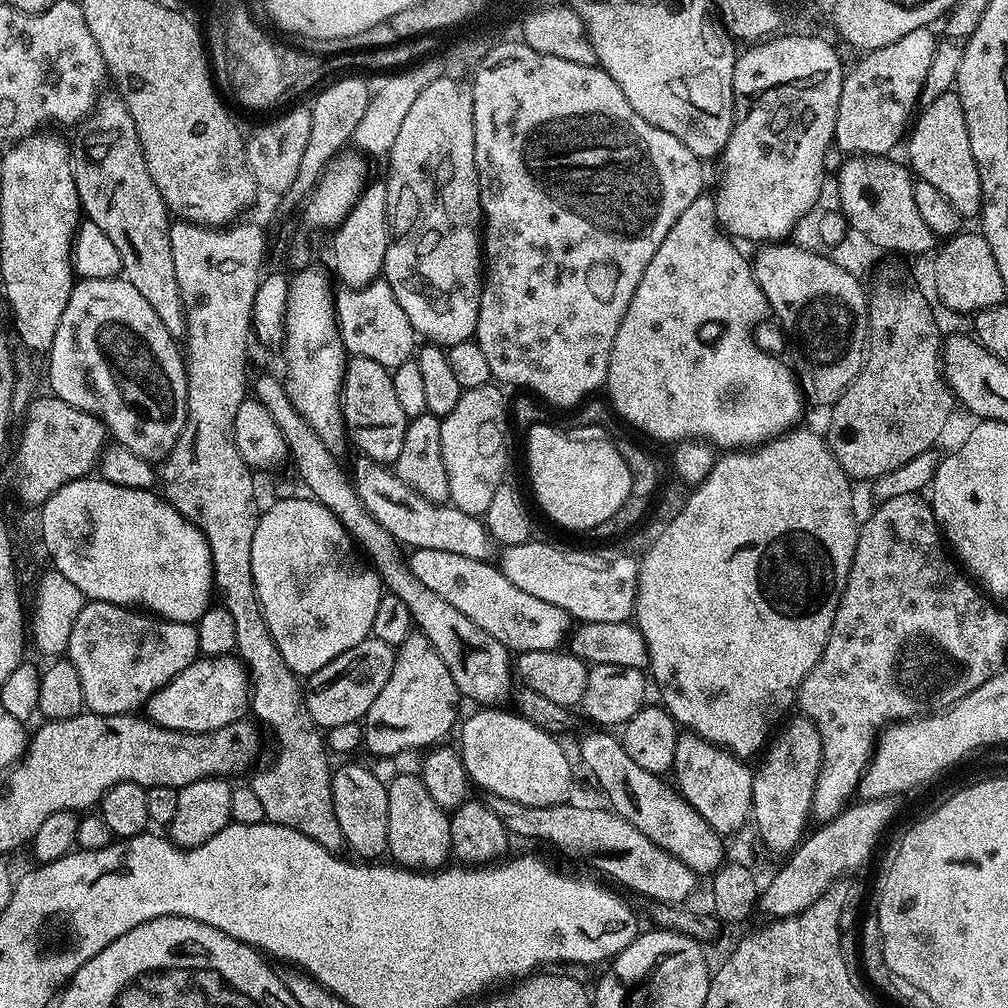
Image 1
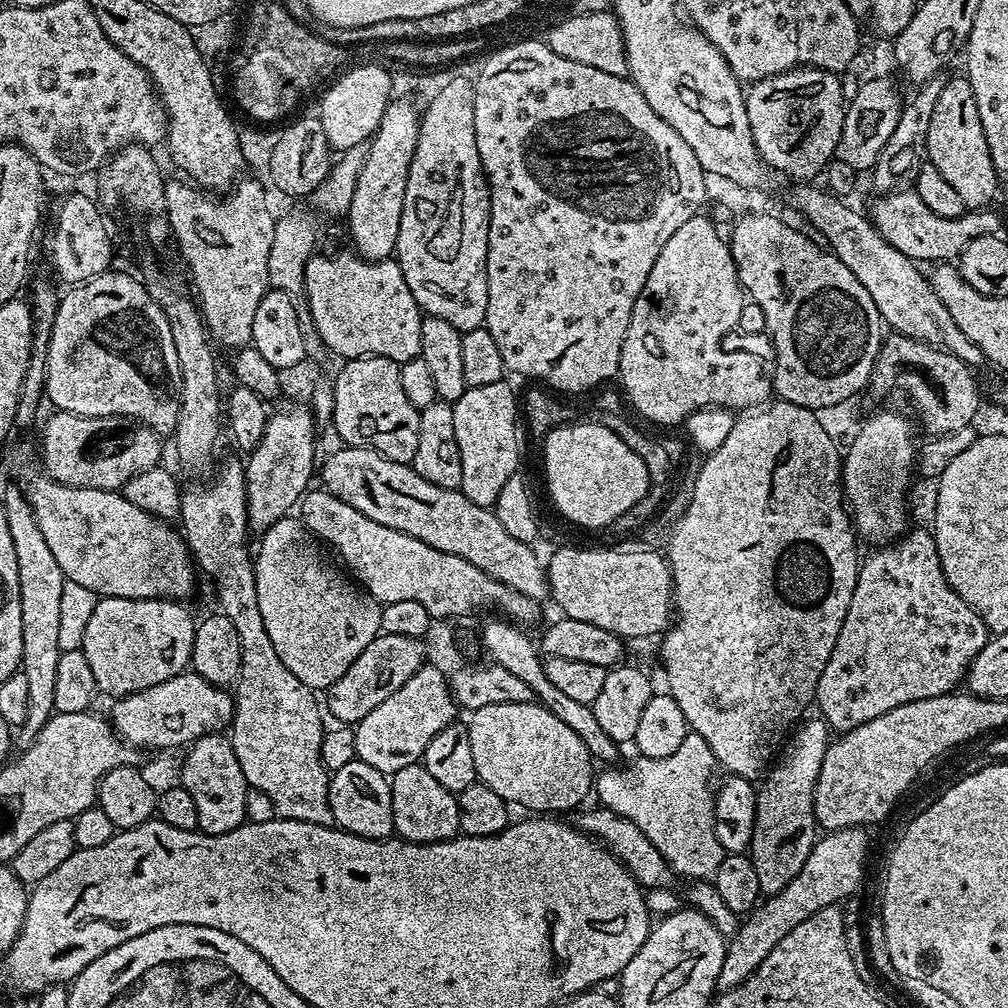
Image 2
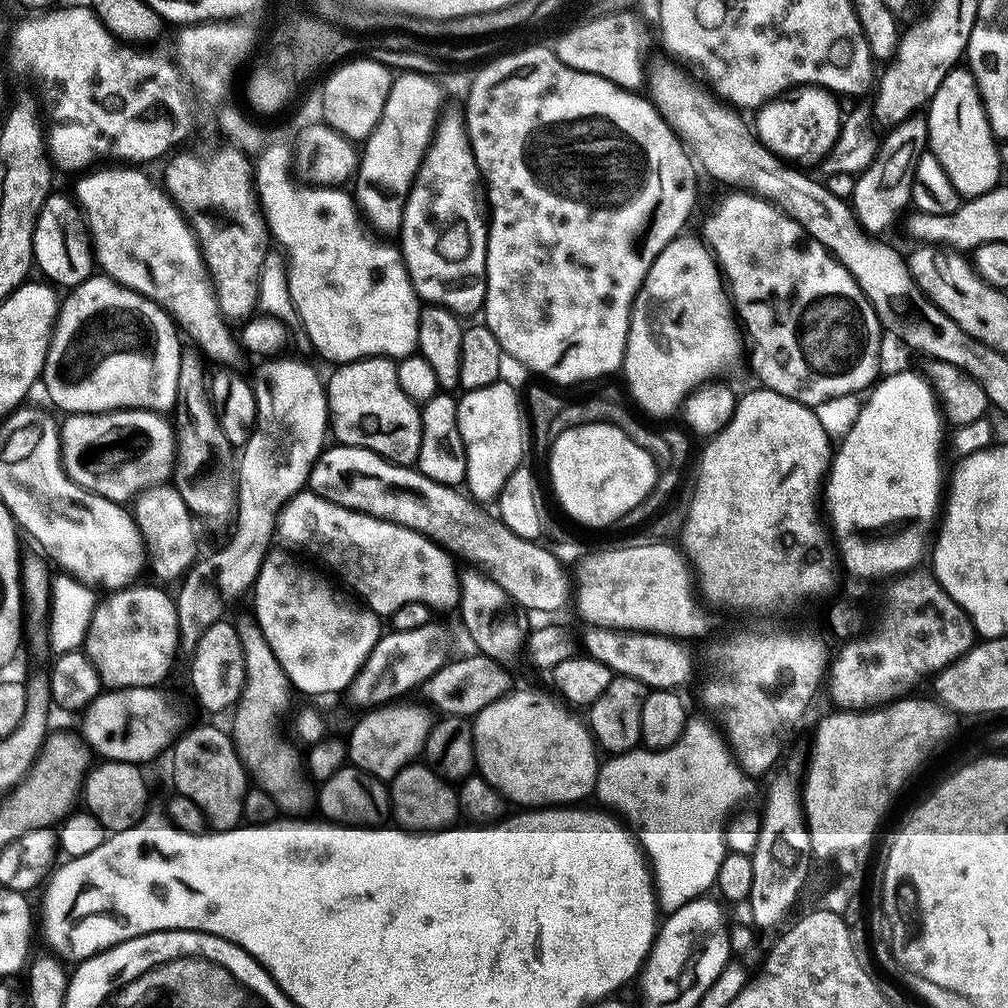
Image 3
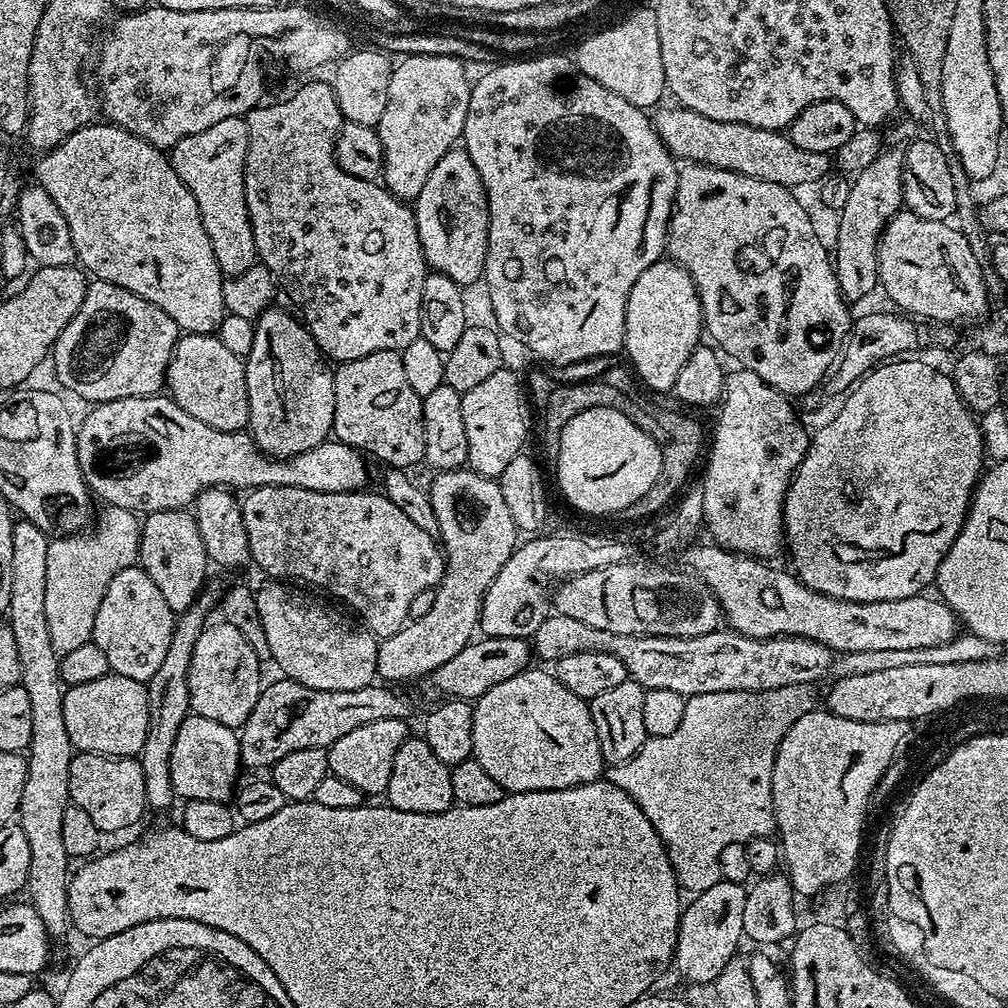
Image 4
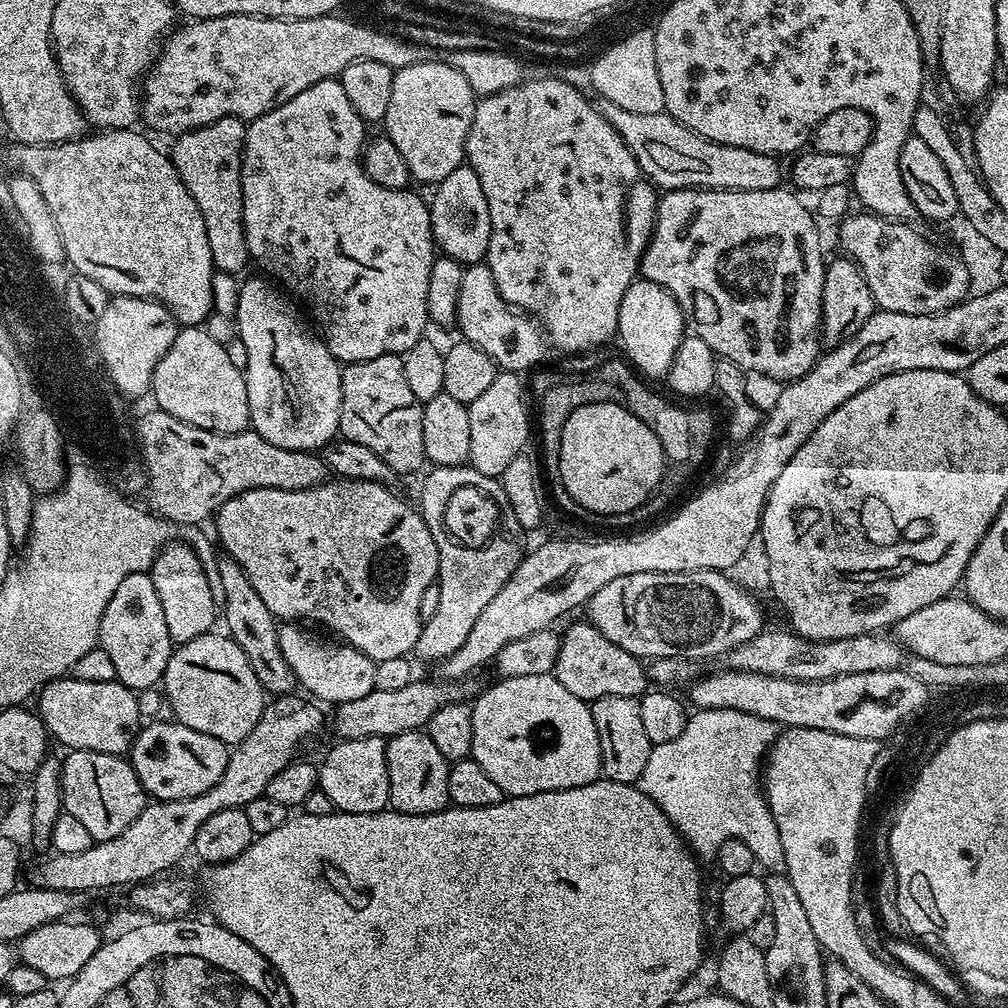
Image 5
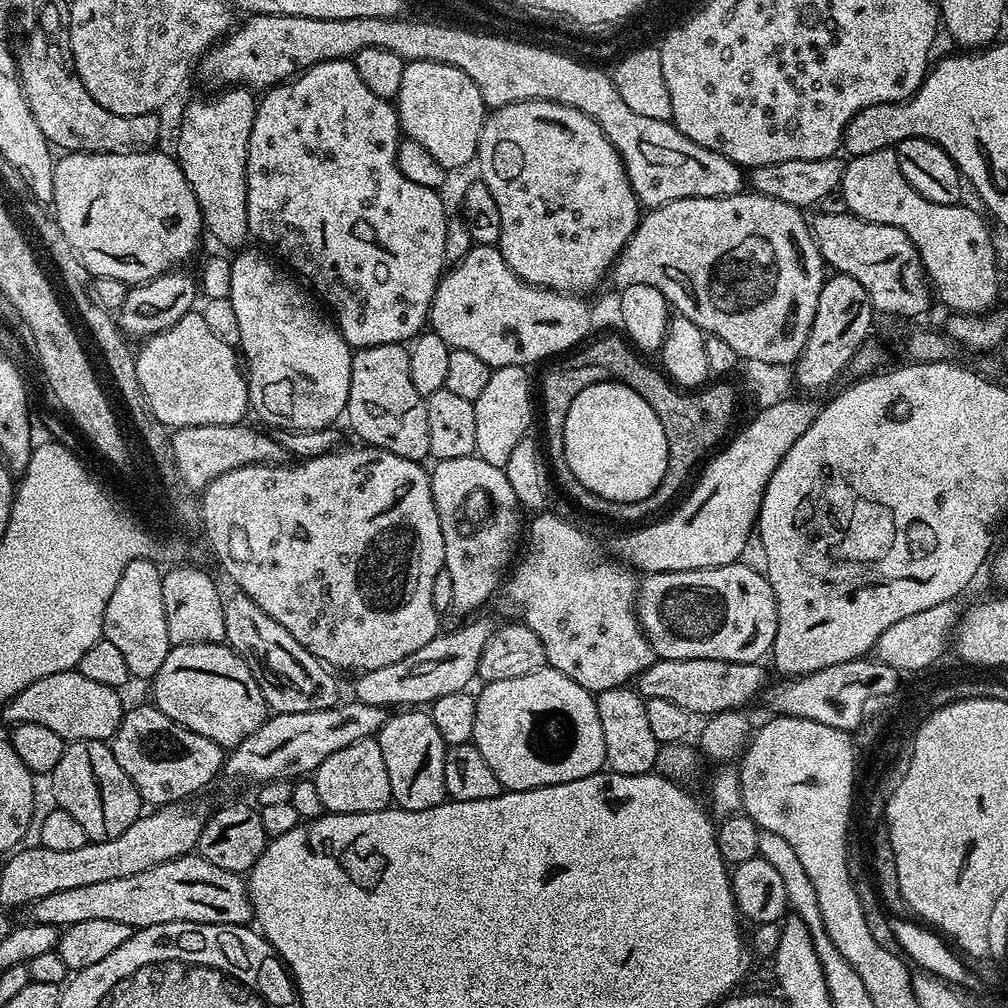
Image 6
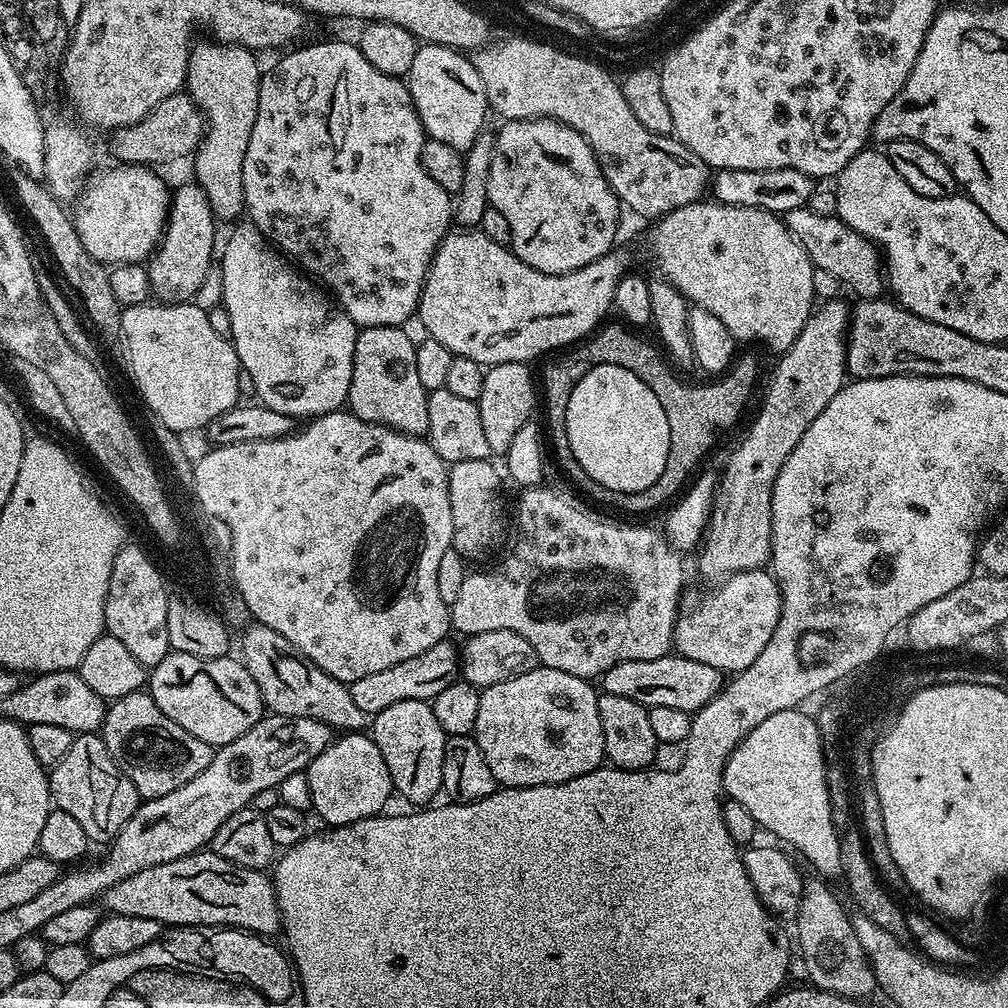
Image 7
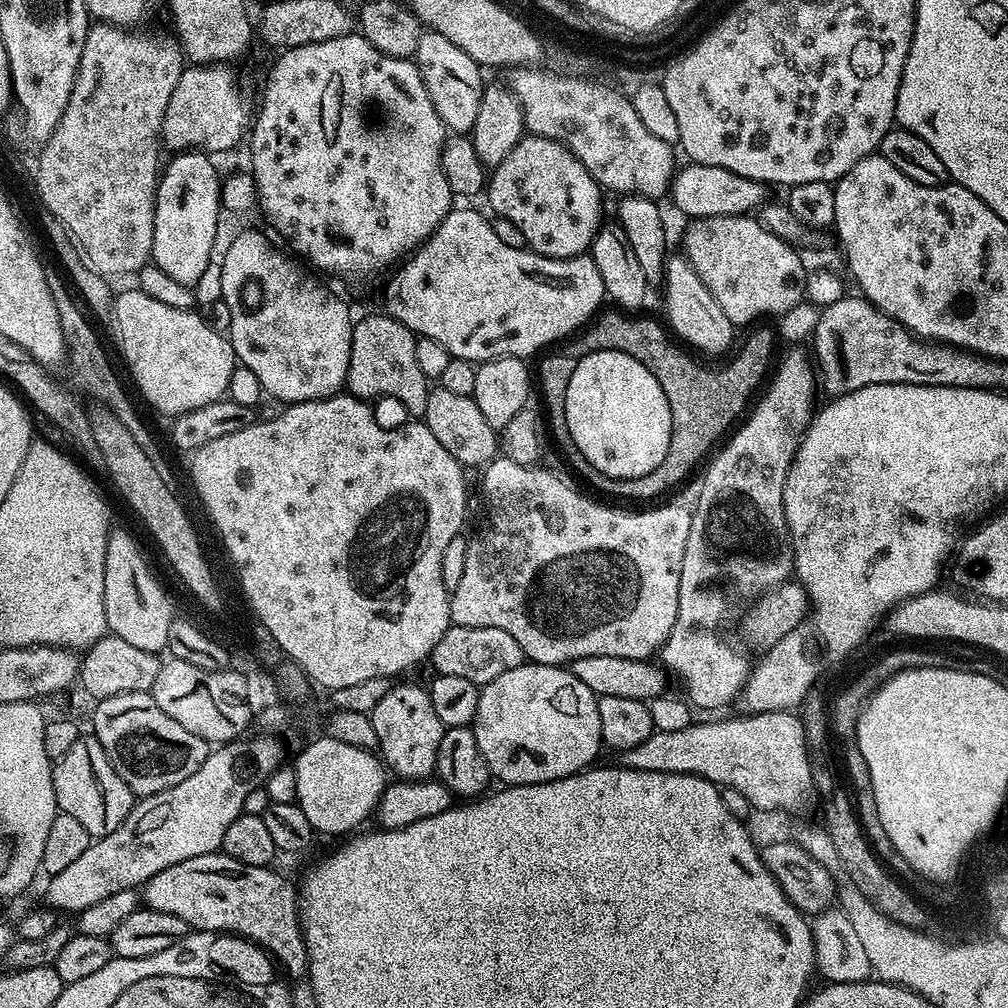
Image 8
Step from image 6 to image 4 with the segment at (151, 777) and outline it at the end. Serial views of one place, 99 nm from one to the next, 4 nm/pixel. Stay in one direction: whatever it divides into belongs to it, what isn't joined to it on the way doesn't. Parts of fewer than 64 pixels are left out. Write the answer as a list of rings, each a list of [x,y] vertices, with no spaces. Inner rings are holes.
[[[190,714],[174,738],[174,750],[170,754],[170,782],[173,793],[181,801],[201,800],[223,804],[233,799],[237,791],[236,779],[242,773],[240,763],[240,738],[233,729],[208,718]]]

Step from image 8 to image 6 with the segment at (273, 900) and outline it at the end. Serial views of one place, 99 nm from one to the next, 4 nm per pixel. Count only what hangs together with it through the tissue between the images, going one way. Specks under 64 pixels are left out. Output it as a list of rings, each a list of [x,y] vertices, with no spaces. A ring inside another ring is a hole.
[[[199,854],[179,856],[150,870],[142,870],[142,874],[130,874],[130,878],[109,878],[107,882],[93,882],[91,886],[73,886],[70,890],[58,890],[58,894],[46,894],[46,898],[38,898],[30,906],[30,912],[35,923],[54,925],[61,930],[69,928],[71,924],[92,920],[122,922],[134,930],[166,922],[247,925],[254,916],[247,883],[237,873],[222,870],[222,866],[206,862]]]

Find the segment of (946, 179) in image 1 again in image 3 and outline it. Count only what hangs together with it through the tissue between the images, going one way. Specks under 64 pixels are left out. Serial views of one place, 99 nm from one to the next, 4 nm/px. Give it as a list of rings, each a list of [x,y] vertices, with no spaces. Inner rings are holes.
[[[955,66],[949,70],[937,93],[926,105],[928,121],[928,143],[934,158],[942,162],[946,178],[961,197],[981,196],[1001,183],[1000,150],[988,114],[984,109],[984,99],[980,96],[980,87],[976,84],[971,71],[964,66]]]

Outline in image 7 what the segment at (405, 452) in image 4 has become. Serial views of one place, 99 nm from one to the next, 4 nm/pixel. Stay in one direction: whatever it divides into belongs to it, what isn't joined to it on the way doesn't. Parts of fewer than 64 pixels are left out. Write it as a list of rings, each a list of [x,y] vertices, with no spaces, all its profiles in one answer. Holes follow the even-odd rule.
[[[372,326],[357,331],[347,407],[355,416],[371,424],[423,437],[430,422],[426,410],[429,392],[422,386],[414,362],[417,341],[411,340],[404,331],[403,327],[394,326]]]

